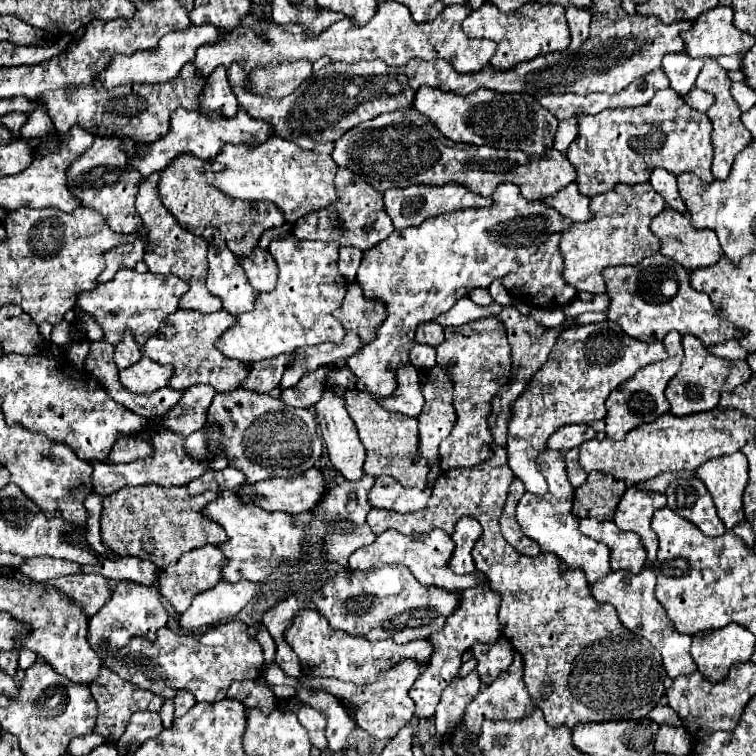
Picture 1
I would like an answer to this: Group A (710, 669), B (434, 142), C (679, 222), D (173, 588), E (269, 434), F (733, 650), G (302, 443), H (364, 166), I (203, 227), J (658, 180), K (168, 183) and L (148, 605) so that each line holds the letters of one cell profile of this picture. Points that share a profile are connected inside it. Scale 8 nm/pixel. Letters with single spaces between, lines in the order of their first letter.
A F
B H
C
D
E G
I K
J
L

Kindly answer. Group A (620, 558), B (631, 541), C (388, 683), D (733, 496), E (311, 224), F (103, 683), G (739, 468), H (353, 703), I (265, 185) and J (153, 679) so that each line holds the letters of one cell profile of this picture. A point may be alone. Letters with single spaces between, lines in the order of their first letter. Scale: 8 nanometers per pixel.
A B
C H
D G
E
F
I
J

